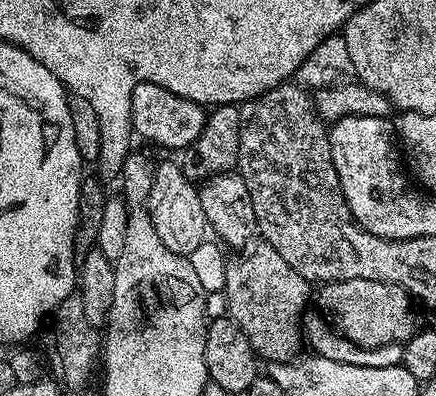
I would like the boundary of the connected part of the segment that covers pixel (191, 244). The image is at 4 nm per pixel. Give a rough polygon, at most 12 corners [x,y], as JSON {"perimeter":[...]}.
{"perimeter":[[156,163],[147,208],[162,245],[189,257],[209,234],[200,188]]}

